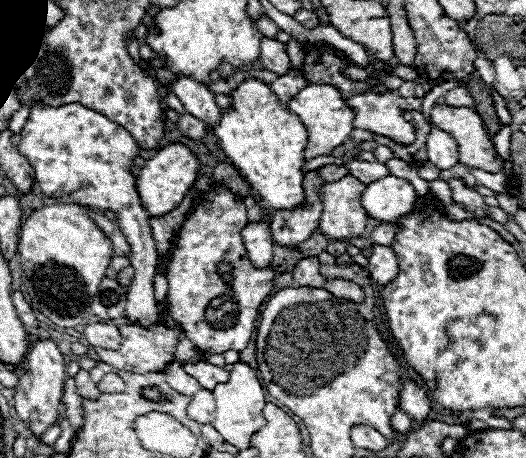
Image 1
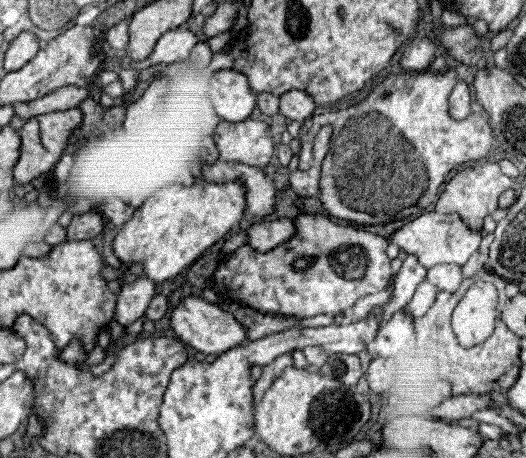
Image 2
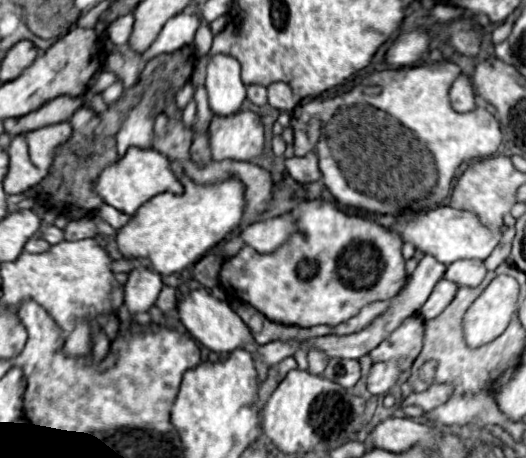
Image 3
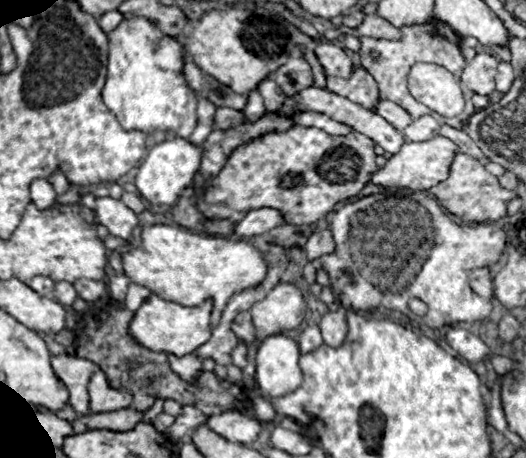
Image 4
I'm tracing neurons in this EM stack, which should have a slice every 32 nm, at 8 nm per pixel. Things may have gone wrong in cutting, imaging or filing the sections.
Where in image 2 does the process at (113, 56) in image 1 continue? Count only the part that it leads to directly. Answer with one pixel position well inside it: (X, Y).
(111, 421)

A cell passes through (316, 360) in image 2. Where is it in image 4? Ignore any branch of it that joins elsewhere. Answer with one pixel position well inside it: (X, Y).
(270, 90)

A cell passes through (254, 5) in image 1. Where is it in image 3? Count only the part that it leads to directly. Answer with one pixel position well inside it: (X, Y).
(38, 245)

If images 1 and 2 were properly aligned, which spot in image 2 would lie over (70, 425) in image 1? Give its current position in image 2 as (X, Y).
(475, 411)

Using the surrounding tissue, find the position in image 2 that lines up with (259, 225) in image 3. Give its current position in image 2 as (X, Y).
(258, 226)

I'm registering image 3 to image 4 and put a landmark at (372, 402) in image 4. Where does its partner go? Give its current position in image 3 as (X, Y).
(285, 29)

